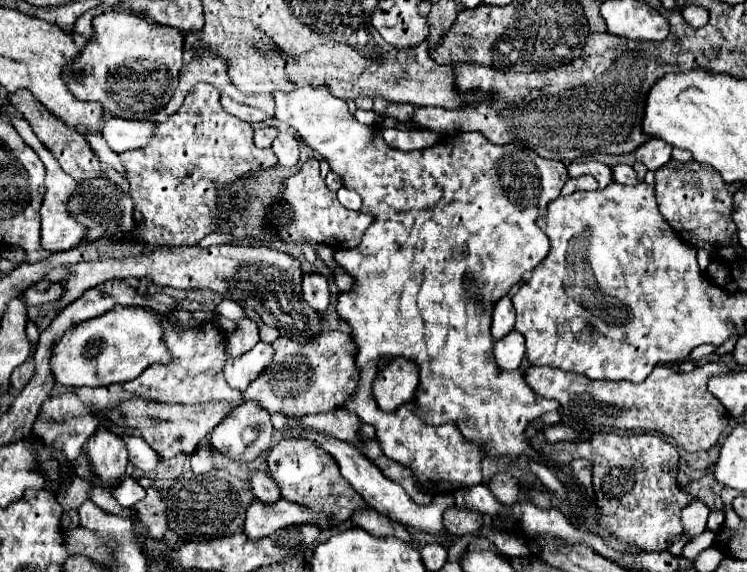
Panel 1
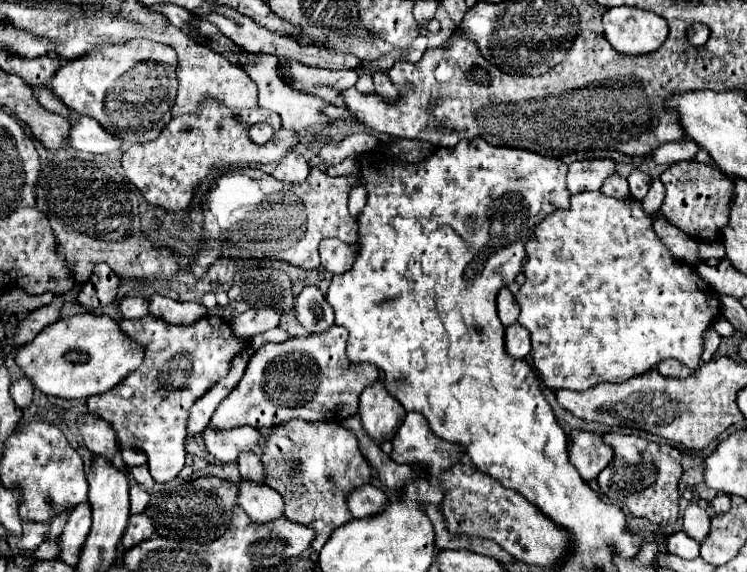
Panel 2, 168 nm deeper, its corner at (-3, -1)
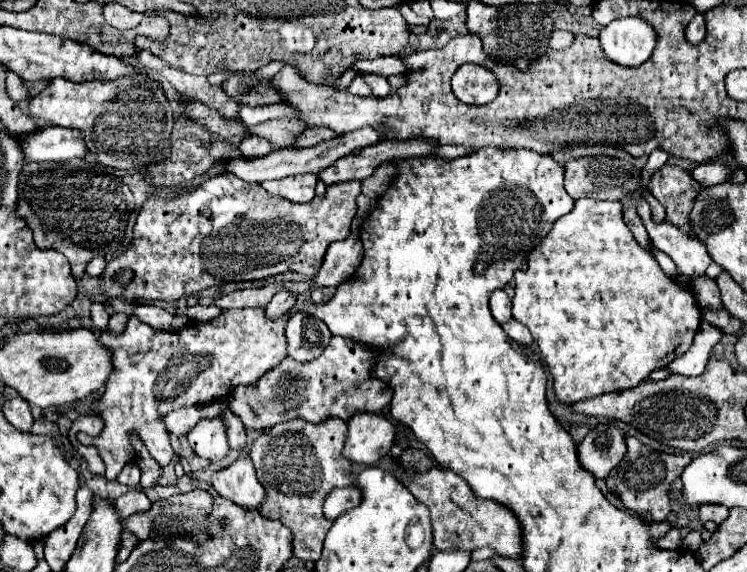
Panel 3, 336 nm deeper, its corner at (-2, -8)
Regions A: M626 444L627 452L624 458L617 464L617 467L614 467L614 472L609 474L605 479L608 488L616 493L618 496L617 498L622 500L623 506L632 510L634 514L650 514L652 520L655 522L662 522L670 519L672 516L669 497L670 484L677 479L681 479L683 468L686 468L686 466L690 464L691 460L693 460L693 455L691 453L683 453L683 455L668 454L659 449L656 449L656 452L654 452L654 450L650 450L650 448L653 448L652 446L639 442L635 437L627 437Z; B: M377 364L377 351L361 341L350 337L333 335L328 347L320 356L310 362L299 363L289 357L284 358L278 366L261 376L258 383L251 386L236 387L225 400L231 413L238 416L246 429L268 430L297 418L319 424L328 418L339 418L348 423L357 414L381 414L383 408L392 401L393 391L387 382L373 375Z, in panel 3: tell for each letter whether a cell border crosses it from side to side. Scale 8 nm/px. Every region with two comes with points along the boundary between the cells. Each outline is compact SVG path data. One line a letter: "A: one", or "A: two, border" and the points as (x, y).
A: one
B: one

